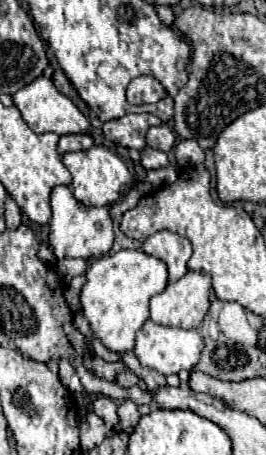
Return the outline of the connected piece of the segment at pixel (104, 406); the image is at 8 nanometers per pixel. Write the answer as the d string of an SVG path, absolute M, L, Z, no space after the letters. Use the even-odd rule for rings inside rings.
M107 396L95 398L93 400L93 412L103 418L103 422L107 424L107 428L115 428L117 432L121 432L119 418L117 418L117 404L111 398L107 398Z

